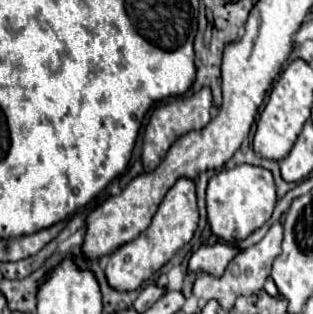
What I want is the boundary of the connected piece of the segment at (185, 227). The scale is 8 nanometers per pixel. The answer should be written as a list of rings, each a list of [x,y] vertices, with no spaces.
[[[181,178],[175,182],[175,186],[163,198],[149,228],[143,234],[139,234],[135,240],[117,248],[109,256],[109,262],[105,268],[105,276],[107,276],[109,286],[119,292],[137,290],[145,280],[149,280],[157,270],[161,270],[181,246],[185,246],[193,238],[197,222],[199,222],[199,212],[197,212],[195,184],[193,184],[193,180]]]

